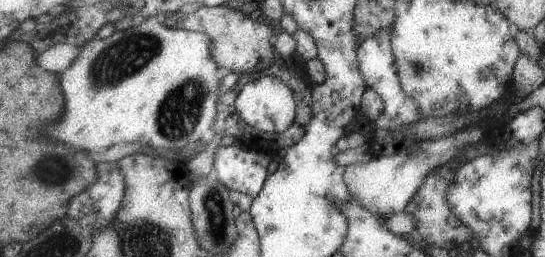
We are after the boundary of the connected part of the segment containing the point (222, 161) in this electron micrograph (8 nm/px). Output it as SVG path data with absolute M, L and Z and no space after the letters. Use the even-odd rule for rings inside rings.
M238 145L219 146L214 151L212 170L229 190L246 193L254 198L266 178L266 167L272 155Z

